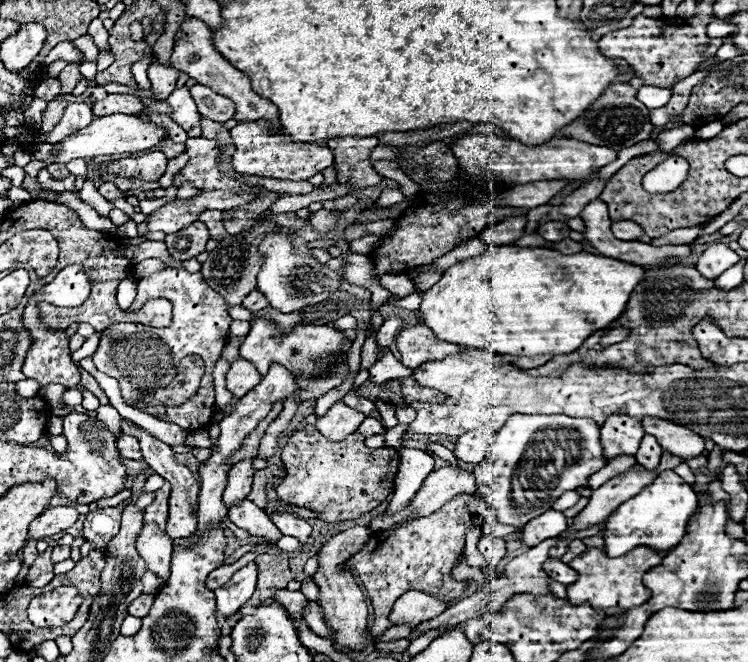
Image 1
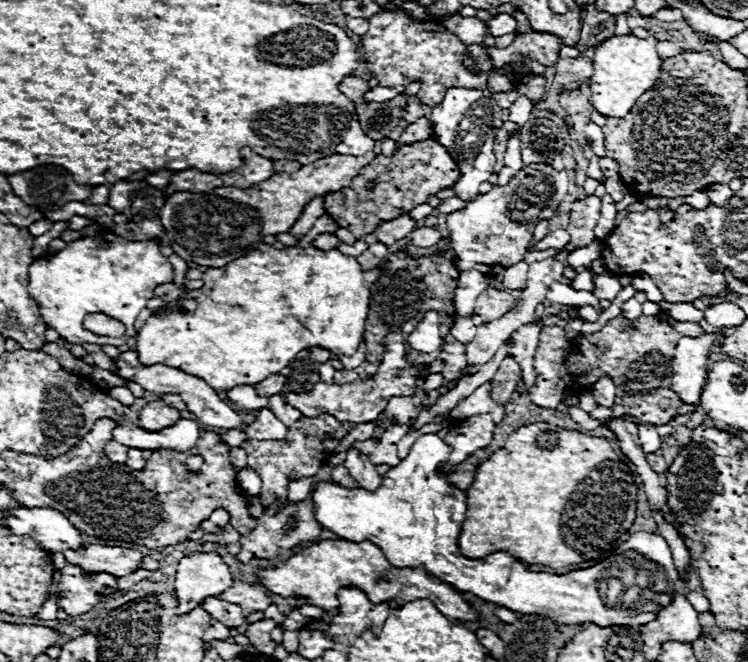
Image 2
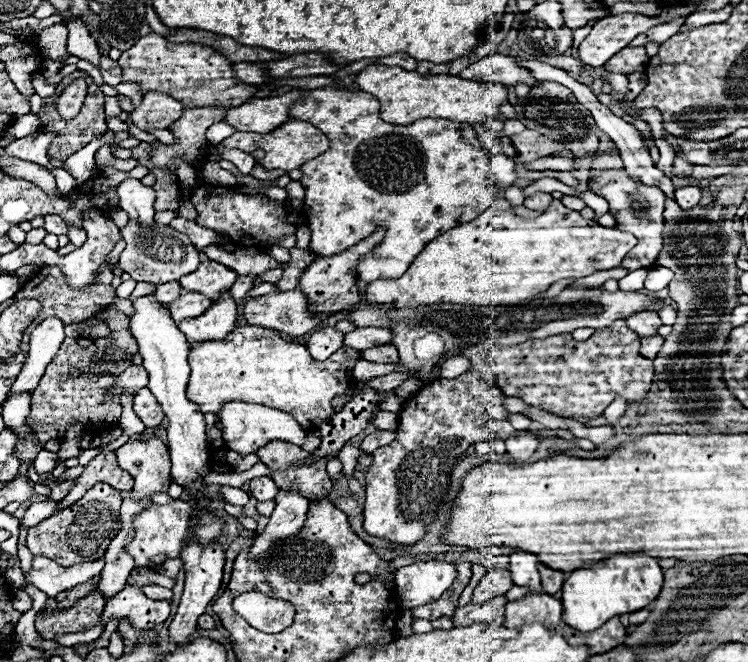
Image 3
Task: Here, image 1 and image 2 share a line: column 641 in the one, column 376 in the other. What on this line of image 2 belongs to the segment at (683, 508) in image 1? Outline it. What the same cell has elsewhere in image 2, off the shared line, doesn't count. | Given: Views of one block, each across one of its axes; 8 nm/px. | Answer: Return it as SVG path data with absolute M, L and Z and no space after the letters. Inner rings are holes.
M422 434L412 444L412 452L390 472L384 474L384 484L376 492L368 492L364 488L348 490L338 484L330 482L316 482L314 492L314 514L316 520L338 534L340 538L362 542L370 540L380 550L384 550L386 560L392 566L398 568L418 568L424 566L432 570L432 576L436 576L442 584L452 584L458 592L470 592L486 602L492 602L496 606L508 608L512 612L520 614L538 614L554 624L596 624L596 626L644 626L650 620L656 620L660 608L668 606L672 602L672 596L678 590L678 570L672 562L672 552L668 542L660 534L650 532L636 532L632 534L616 554L606 558L604 562L586 568L586 570L574 570L568 574L548 574L548 572L532 572L528 570L518 558L506 554L506 552L494 552L480 560L470 560L460 554L458 548L458 536L462 530L462 524L466 520L466 494L450 486L448 476L440 472L440 464L448 462L450 446L438 436L438 434Z

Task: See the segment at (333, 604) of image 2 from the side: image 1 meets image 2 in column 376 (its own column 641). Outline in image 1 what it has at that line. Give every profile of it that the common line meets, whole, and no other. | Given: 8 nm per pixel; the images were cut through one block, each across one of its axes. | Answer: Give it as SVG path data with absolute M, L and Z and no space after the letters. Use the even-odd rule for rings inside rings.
M592 548L580 554L570 562L570 568L578 572L578 580L574 584L566 586L568 600L572 604L584 604L590 602L594 608L634 608L640 606L652 596L652 592L642 584L642 576L652 570L654 566L662 564L664 554L650 550L650 548L634 548L618 558L608 558L602 550Z

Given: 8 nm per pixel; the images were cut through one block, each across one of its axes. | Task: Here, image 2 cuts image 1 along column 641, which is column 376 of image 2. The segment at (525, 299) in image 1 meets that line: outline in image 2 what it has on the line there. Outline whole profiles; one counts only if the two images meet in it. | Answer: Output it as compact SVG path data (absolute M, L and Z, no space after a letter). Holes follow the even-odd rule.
M260 244L252 254L232 260L222 268L208 268L204 272L204 286L190 290L178 310L150 316L136 334L140 362L146 366L164 364L178 368L190 376L202 378L216 392L228 392L236 384L258 384L268 378L268 374L280 372L306 348L324 348L332 354L352 356L362 342L370 288L380 278L380 268L362 272L352 256L344 256L338 250L322 252L314 246L276 250L268 246L270 244Z

